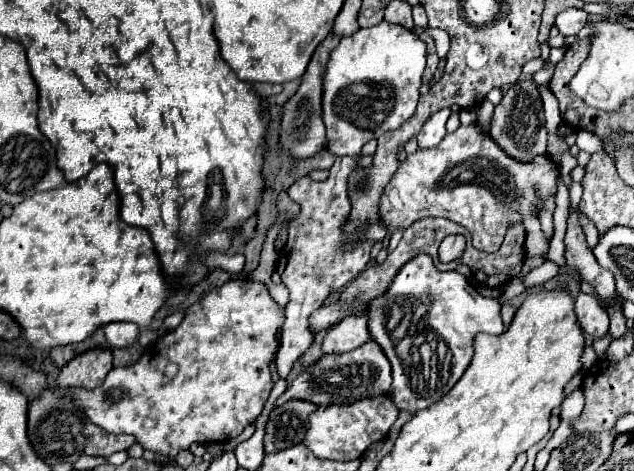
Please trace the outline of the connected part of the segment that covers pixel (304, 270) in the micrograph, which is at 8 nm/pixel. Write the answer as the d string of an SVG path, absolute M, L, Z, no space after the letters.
M371 140L363 146L357 158L337 158L331 166L331 174L325 182L315 182L309 176L297 180L287 192L289 198L301 206L299 216L289 222L289 238L283 250L279 252L279 260L275 270L279 272L283 284L289 288L289 304L285 306L285 324L283 324L283 338L281 348L277 352L277 370L283 378L289 376L293 364L303 356L303 352L311 346L313 334L309 332L309 314L315 312L323 300L331 294L331 290L341 290L347 286L359 272L365 270L369 262L369 250L377 240L385 238L385 228L381 224L373 224L363 234L363 242L357 246L341 246L341 224L347 220L351 212L351 202L347 194L347 180L349 174L359 170L359 160L365 154L373 154L377 148L377 140Z

